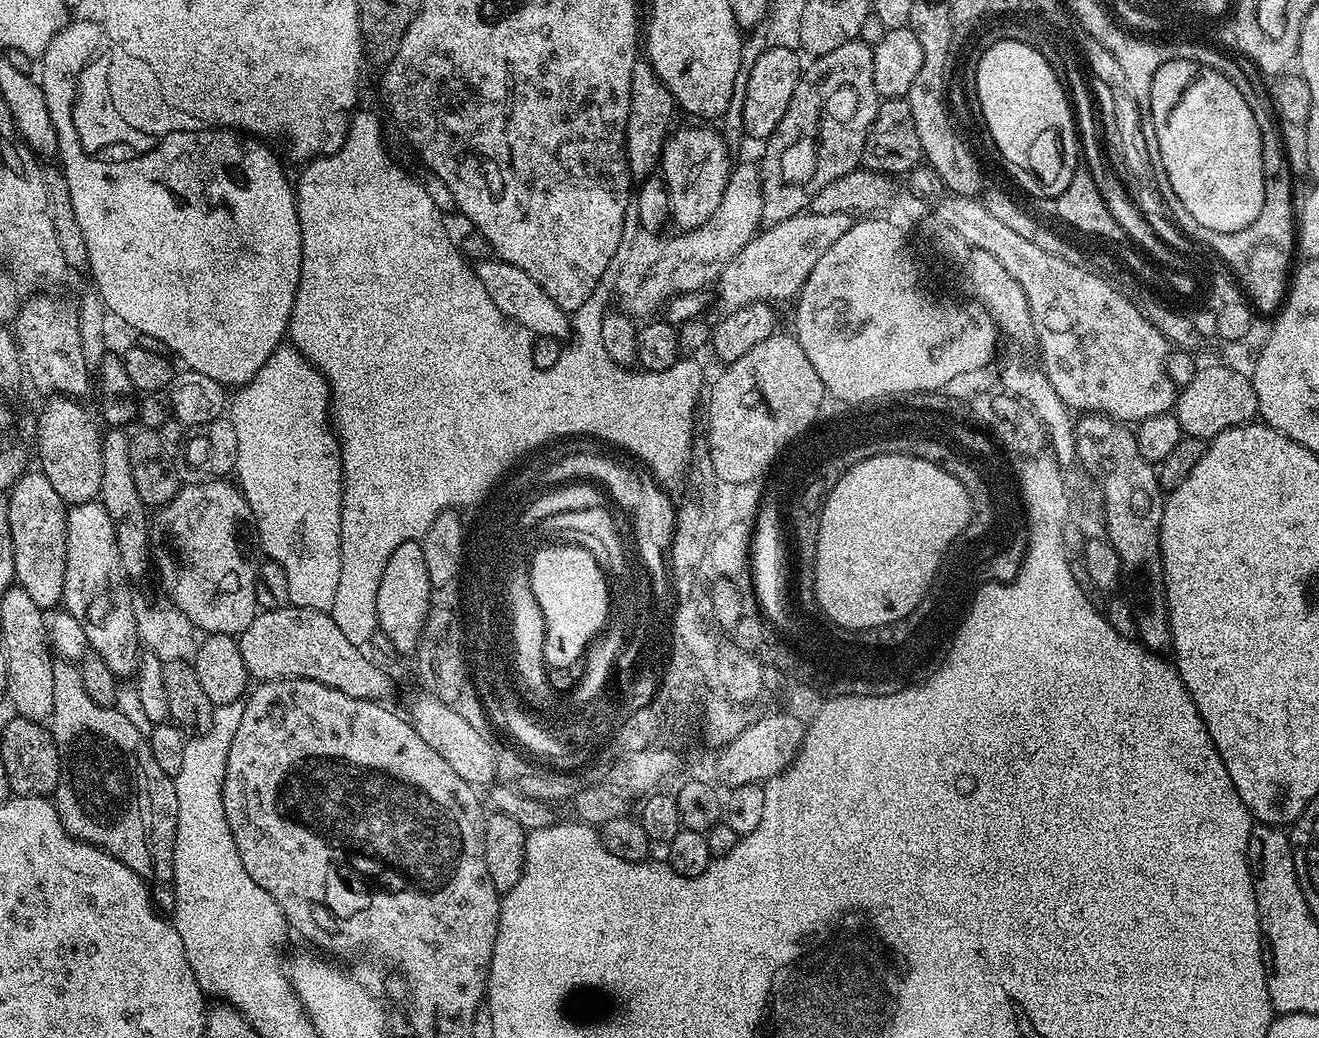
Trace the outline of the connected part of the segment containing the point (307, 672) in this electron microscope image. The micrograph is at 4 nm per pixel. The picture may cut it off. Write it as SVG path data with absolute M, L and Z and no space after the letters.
M289 606L261 611L246 626L246 630L239 633L238 643L242 650L242 662L246 662L246 670L249 677L256 682L267 682L269 680L313 680L319 684L325 684L336 688L342 694L350 694L350 698L359 700L383 701L383 696L392 692L392 680L389 673L374 664L363 647L349 642L338 630L338 622L328 612L319 612L313 608L298 608Z

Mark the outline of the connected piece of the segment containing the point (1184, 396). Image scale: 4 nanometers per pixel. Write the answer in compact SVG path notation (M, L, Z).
M1224 364L1201 367L1194 374L1194 382L1179 389L1174 405L1174 415L1180 423L1181 433L1196 436L1208 442L1213 436L1231 428L1243 428L1257 419L1260 407L1251 379L1236 368Z

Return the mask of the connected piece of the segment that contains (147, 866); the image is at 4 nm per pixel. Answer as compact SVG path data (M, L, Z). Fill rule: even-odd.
M61 658L53 659L54 666L54 710L50 717L50 731L52 737L56 739L58 746L58 754L60 755L60 781L54 793L54 803L56 805L56 813L60 815L62 826L67 832L75 838L81 840L84 844L92 844L95 848L108 852L114 858L118 858L118 862L125 864L130 870L134 870L134 874L138 874L141 880L148 882L152 878L152 863L150 862L150 846L148 845L148 825L146 823L146 809L140 798L138 790L138 769L136 756L132 756L132 744L136 744L136 735L141 729L137 725L132 725L132 720L128 716L123 716L120 710L116 708L103 708L98 706L98 702L90 699L90 694L86 694L86 690L82 690L82 674L79 667L71 660Z

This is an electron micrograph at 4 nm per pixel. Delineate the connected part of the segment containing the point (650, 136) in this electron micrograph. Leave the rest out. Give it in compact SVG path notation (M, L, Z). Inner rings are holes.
M638 58L631 71L630 114L627 116L627 162L633 183L647 179L659 165L668 136L668 124L676 103L669 90L656 76L656 71L644 58Z

